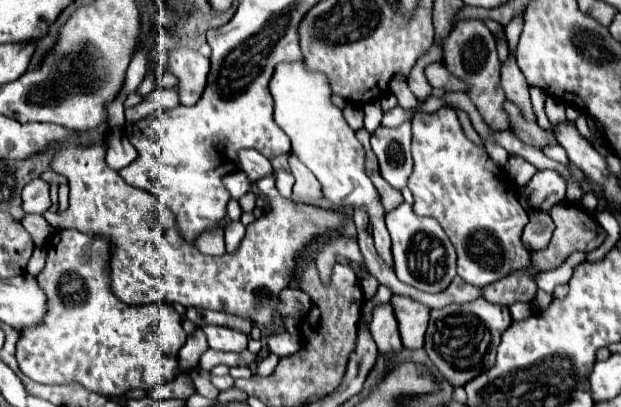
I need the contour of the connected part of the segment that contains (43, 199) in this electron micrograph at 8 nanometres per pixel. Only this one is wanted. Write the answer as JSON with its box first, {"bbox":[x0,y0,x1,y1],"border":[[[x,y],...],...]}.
{"bbox":[21,180,51,214],"border":[[[33,180],[31,184],[27,184],[21,192],[23,198],[23,210],[25,212],[37,212],[43,214],[49,210],[51,206],[51,198],[49,198],[49,184],[39,180]]]}

